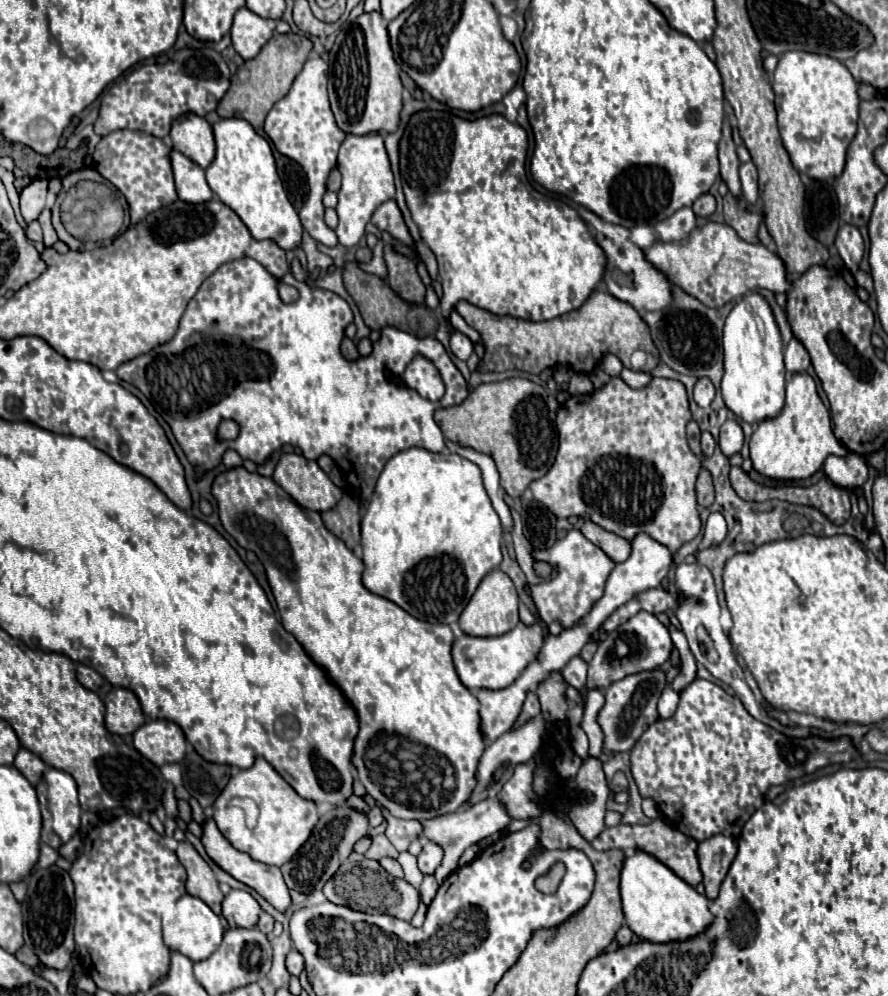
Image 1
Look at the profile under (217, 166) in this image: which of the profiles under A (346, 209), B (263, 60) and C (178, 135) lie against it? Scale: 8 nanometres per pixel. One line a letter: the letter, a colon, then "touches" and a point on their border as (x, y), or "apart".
A: apart
B: touches (245, 120)
C: touches (215, 147)

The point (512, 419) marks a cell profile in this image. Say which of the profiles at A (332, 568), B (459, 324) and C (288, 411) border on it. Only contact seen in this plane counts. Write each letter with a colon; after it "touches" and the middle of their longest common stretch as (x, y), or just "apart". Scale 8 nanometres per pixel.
A: apart
B: apart
C: touches (445, 407)

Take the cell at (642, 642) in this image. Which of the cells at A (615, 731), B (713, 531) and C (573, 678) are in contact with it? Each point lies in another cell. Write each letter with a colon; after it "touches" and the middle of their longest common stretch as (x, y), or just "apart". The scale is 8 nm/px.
A: touches (632, 673)
B: apart
C: touches (587, 675)

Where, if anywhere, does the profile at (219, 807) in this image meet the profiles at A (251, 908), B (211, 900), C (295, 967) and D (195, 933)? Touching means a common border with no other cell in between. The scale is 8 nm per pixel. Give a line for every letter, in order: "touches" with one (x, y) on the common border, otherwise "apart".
A: apart
B: apart
C: apart
D: apart

